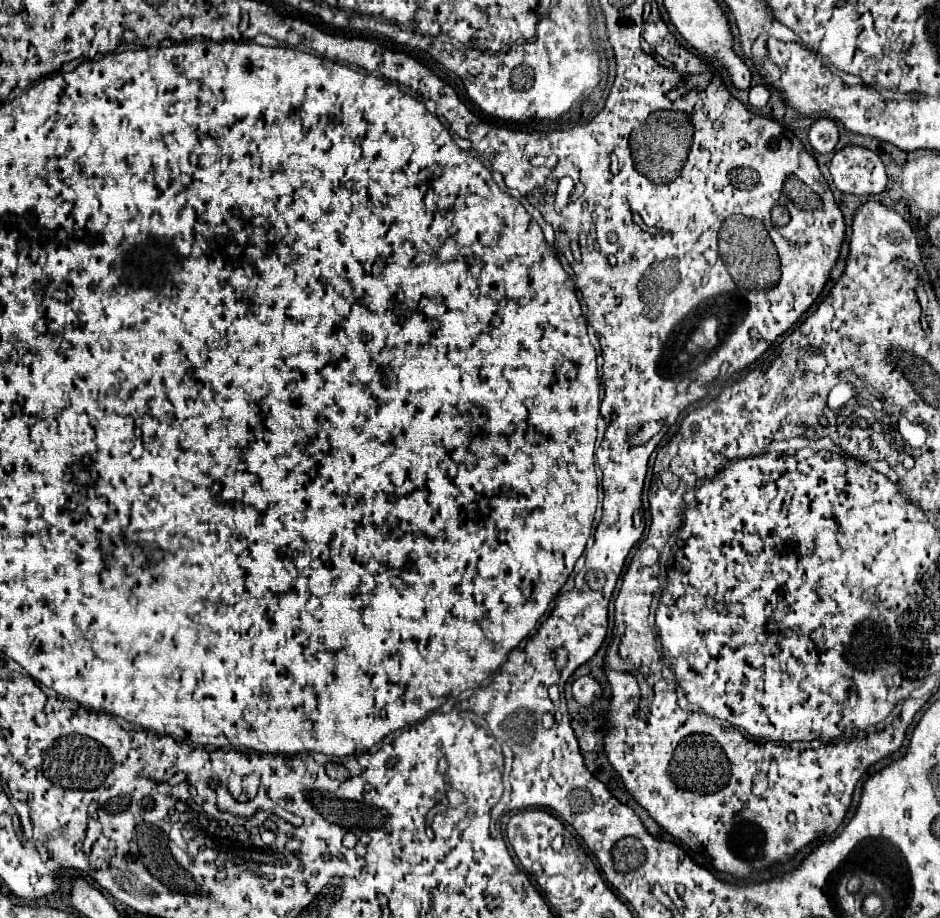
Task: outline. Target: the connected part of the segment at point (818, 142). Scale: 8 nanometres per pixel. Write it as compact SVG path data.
M819 119L811 125L809 145L815 153L821 153L821 155L831 153L837 145L837 139L839 139L839 133L831 119Z

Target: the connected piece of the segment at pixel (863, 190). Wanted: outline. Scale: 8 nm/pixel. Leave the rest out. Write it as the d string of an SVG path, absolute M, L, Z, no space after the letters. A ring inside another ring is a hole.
M845 147L837 151L829 165L835 187L849 195L879 195L885 191L887 175L881 159L863 147Z

